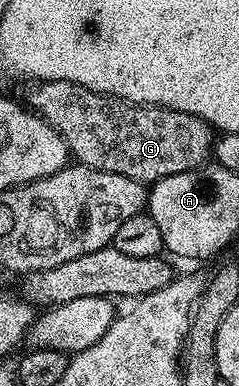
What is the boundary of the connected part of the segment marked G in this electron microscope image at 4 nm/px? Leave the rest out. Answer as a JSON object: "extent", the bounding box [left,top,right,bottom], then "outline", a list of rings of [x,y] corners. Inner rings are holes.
{"extent":[24,80,215,184],"outline":[[[45,80],[28,83],[25,87],[24,103],[44,117],[68,143],[72,157],[91,169],[107,173],[122,174],[144,184],[170,177],[173,174],[187,173],[202,167],[212,155],[215,132],[212,125],[197,115],[170,108],[157,108],[153,105],[133,105],[129,101],[116,99],[111,95],[87,90],[77,83],[62,80]]]}

